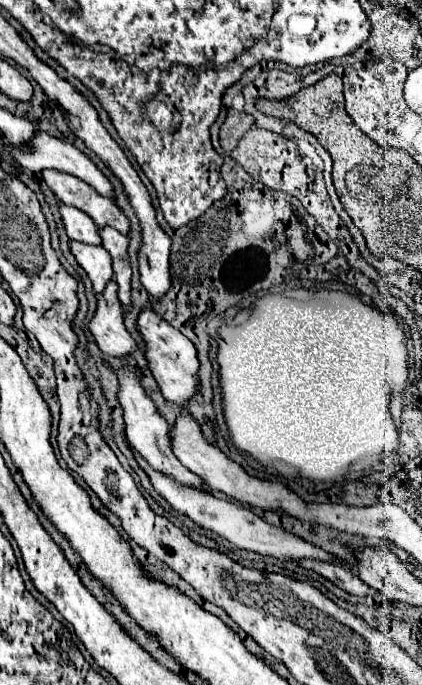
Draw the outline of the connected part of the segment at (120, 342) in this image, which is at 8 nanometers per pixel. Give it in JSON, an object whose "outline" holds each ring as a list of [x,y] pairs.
{"outline":[[[109,282],[107,290],[101,296],[97,296],[97,300],[99,300],[97,312],[89,324],[93,340],[107,356],[113,356],[113,358],[133,356],[133,352],[137,352],[137,342],[125,328],[115,282]]]}

